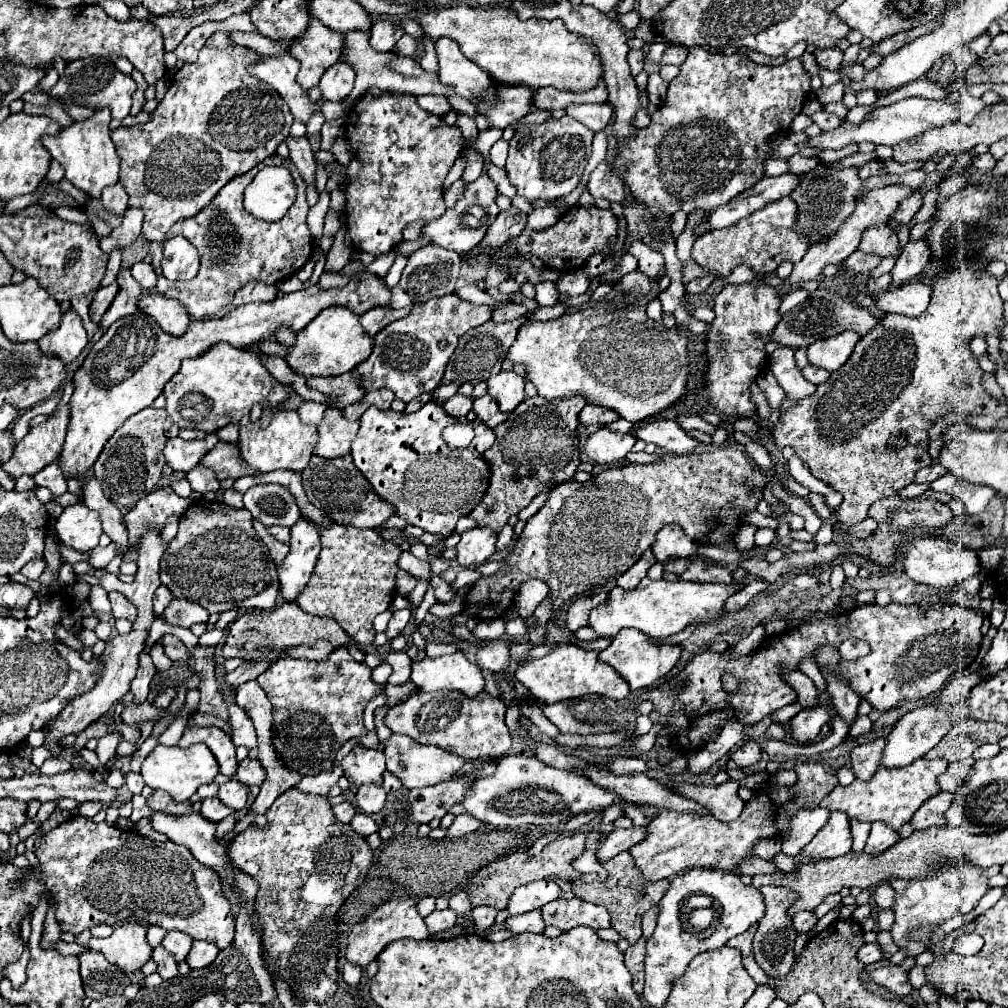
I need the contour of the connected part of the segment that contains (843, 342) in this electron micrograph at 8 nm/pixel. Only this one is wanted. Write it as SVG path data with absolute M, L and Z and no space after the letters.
M848 330L838 336L818 340L812 346L808 346L808 360L810 360L810 364L836 372L850 358L858 340L860 340L860 336L856 332L848 332Z

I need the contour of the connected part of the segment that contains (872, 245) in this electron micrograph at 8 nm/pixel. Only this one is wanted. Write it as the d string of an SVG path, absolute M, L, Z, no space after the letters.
M880 224L880 228L868 228L868 232L864 232L858 250L888 258L900 254L900 244L896 232L888 224Z

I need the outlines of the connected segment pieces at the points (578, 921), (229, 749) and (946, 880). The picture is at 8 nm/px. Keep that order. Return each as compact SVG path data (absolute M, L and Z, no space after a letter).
M578 898L554 900L546 904L542 908L542 918L546 926L558 926L564 932L576 926L590 926L594 930L610 926L610 916L604 906L588 904Z
M186 726L178 746L182 748L188 748L196 742L204 742L212 754L216 756L218 764L220 764L220 772L226 774L226 776L234 776L236 772L236 766L238 766L238 760L236 760L236 746L232 744L232 738L220 730L220 728L214 728L214 726L208 726L208 728L200 728L200 726Z
M970 860L966 862L948 862L944 866L938 868L938 874L934 876L928 876L928 878L912 878L912 880L906 880L906 878L888 878L888 884L894 888L896 896L894 896L894 914L896 914L896 920L892 924L892 940L894 944L904 950L906 958L914 958L916 954L924 952L926 946L920 944L920 942L910 942L906 938L906 932L916 928L916 926L924 926L924 924L940 924L956 914L968 914L976 908L978 900L990 890L990 884L988 884L988 878L982 874L982 868L970 864Z

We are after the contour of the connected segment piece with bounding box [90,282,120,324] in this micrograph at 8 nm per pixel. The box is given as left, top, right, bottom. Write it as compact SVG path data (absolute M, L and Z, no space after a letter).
M112 282L110 286L100 288L100 290L96 292L96 296L94 296L92 304L90 304L90 318L92 318L92 322L96 322L96 324L100 322L100 318L104 316L104 312L108 310L108 306L112 304L114 296L118 294L118 290L120 290L118 282Z

